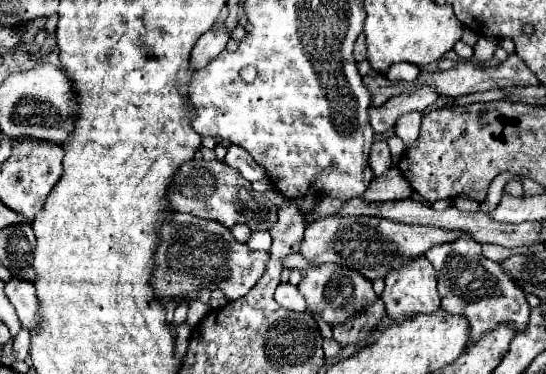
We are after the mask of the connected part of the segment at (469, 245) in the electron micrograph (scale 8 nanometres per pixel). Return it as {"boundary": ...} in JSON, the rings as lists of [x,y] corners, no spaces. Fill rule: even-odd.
{"boundary":[[[467,237],[443,245],[433,245],[425,253],[425,257],[437,271],[441,307],[447,313],[463,315],[469,319],[471,323],[469,345],[477,341],[477,337],[481,337],[483,333],[495,329],[499,323],[513,323],[517,331],[523,331],[527,327],[529,315],[527,315],[525,293],[509,277],[505,277],[503,269],[497,263],[483,257],[481,243]]]}

